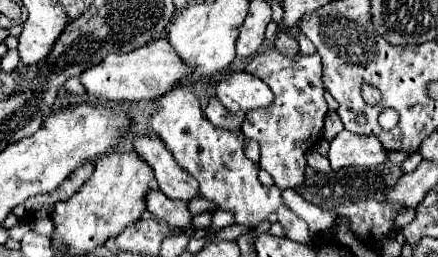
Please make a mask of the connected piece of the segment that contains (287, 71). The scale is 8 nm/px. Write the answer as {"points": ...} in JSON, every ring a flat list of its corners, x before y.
{"points":[[275,47,257,53,255,59,245,69,247,73,259,77,269,85,275,99,265,109,255,109,247,113,243,121,243,135,259,141,261,161,259,167,265,169,279,189,297,187,305,179,305,153,321,141,323,121,327,115,325,87,321,79,321,57,319,55,283,55]]}

